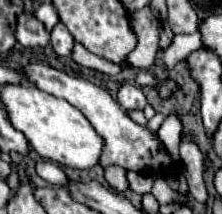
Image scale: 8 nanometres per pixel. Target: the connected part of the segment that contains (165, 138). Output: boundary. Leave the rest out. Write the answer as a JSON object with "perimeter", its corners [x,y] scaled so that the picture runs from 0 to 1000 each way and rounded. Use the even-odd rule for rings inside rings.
{"perimeter":[[[761,537],[707,621],[716,621],[716,650],[734,659],[743,696],[770,715],[770,734],[788,734],[788,771],[806,771],[806,668],[815,668],[815,565],[806,565],[806,547]]]}

